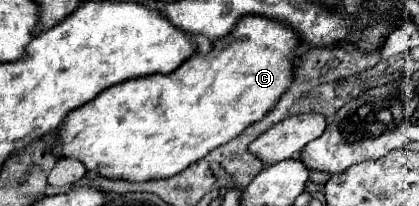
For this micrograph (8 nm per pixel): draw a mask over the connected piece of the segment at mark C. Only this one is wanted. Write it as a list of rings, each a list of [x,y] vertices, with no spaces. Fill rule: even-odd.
[[[242,16],[228,36],[212,42],[208,54],[192,54],[170,74],[150,74],[106,88],[90,104],[72,110],[62,124],[54,146],[60,156],[74,156],[86,164],[88,172],[108,178],[152,180],[174,176],[214,148],[236,138],[244,128],[264,118],[266,112],[276,106],[280,96],[292,86],[298,48],[300,40],[296,40],[296,32],[292,32],[290,24],[266,16]]]

